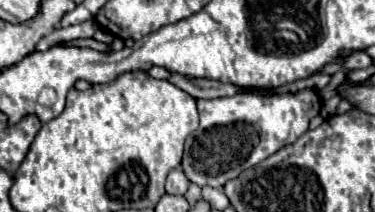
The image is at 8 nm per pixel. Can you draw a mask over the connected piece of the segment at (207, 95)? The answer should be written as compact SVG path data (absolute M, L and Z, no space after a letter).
M150 67L146 71L150 77L154 79L166 79L172 85L180 87L182 91L186 91L188 95L192 95L194 99L216 99L216 97L230 97L236 93L252 93L252 95L262 95L262 97L272 97L274 93L270 93L268 89L252 89L252 87L238 87L232 83L220 83L214 79L190 79L184 77L180 73L172 73L164 67Z

